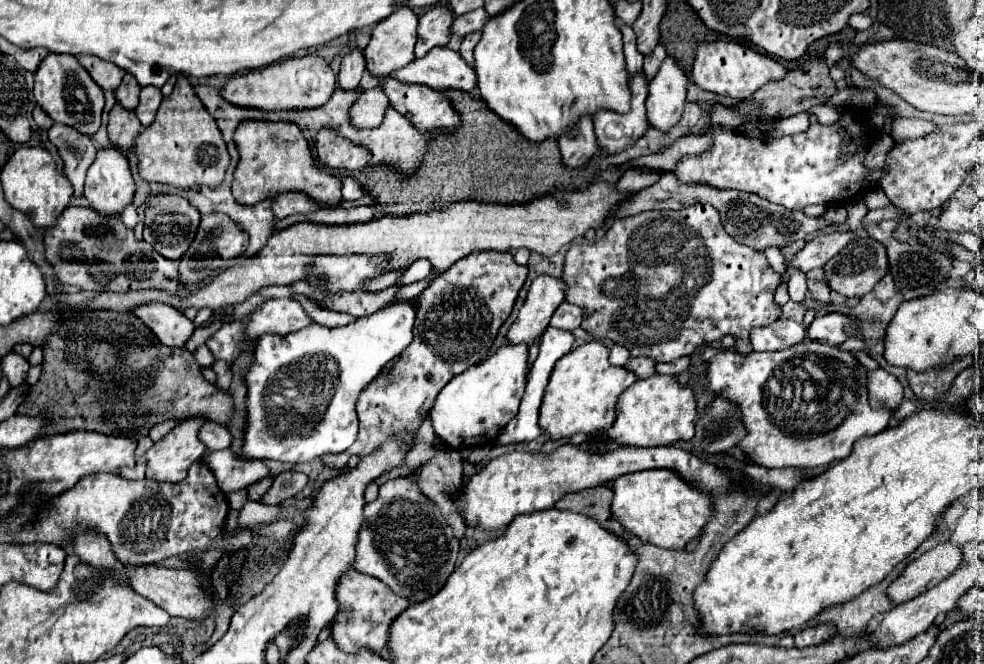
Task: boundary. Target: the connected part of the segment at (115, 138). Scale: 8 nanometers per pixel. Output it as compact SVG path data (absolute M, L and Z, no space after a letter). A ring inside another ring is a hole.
M114 105L108 117L108 137L110 143L128 151L134 145L134 139L142 131L142 123L136 117L134 109L122 109L122 105Z

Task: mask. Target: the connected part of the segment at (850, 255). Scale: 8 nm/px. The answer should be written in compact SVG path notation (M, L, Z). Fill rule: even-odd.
M854 237L846 245L846 249L842 249L842 253L832 257L824 265L824 273L832 291L840 293L842 297L862 297L870 293L876 287L876 283L888 273L886 247L872 237Z

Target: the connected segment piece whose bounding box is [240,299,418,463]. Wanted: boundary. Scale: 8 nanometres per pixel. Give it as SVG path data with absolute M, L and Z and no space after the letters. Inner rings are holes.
M400 299L384 305L372 315L360 317L346 327L322 327L312 323L286 337L262 335L254 351L254 359L246 373L248 381L248 429L242 459L278 459L288 463L304 463L326 453L348 449L358 433L356 401L360 391L374 381L382 367L398 357L412 343L412 327L416 321L416 299Z

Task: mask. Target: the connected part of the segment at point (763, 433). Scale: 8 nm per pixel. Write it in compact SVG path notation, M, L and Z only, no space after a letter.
M802 341L802 345L774 353L752 351L748 355L740 355L736 351L720 351L716 357L708 359L706 371L706 387L742 407L742 419L748 435L738 443L738 447L754 463L764 467L826 467L848 457L856 439L884 431L888 427L892 411L886 407L870 407L866 381L868 371L852 353L840 351L838 347L820 341Z

